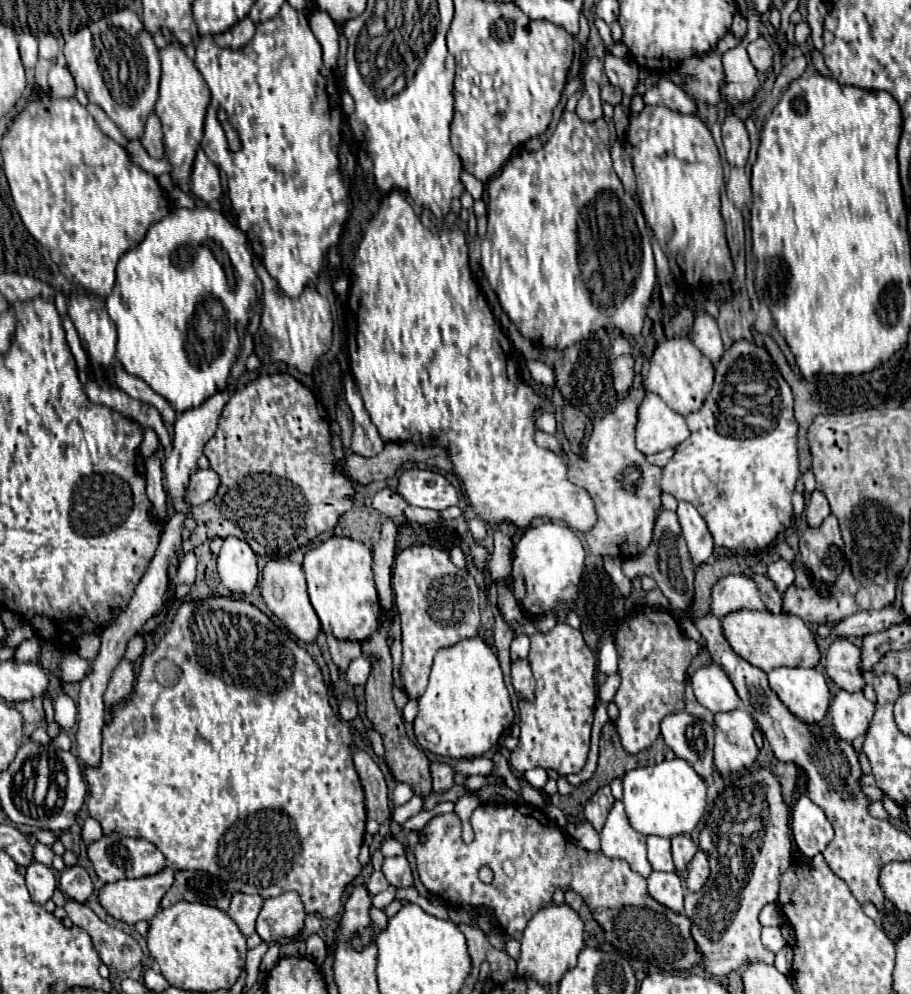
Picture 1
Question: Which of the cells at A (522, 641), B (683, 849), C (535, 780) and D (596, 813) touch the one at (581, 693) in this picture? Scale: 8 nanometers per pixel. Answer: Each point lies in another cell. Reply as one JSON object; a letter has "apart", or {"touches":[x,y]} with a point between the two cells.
{"A":{"touches":[529,646]},"B":"apart","C":{"touches":[535,767]},"D":"apart"}

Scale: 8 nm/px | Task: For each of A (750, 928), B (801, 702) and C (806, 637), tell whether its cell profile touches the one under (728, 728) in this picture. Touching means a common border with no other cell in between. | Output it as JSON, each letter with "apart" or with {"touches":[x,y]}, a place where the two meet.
{"A":{"touches":[743,771]},"B":"apart","C":"apart"}

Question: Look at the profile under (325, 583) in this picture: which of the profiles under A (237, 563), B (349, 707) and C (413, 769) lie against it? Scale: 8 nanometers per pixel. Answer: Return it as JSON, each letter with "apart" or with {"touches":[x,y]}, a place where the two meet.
{"A":"apart","B":"apart","C":{"touches":[375,631]}}

